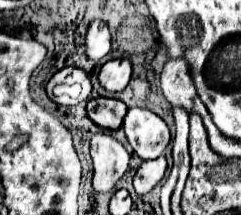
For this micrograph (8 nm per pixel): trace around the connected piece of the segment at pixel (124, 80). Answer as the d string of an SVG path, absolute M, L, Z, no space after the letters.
M127 57L111 59L105 65L101 65L99 83L111 93L119 93L119 91L123 91L129 85L131 75L133 75L131 59L127 59Z

